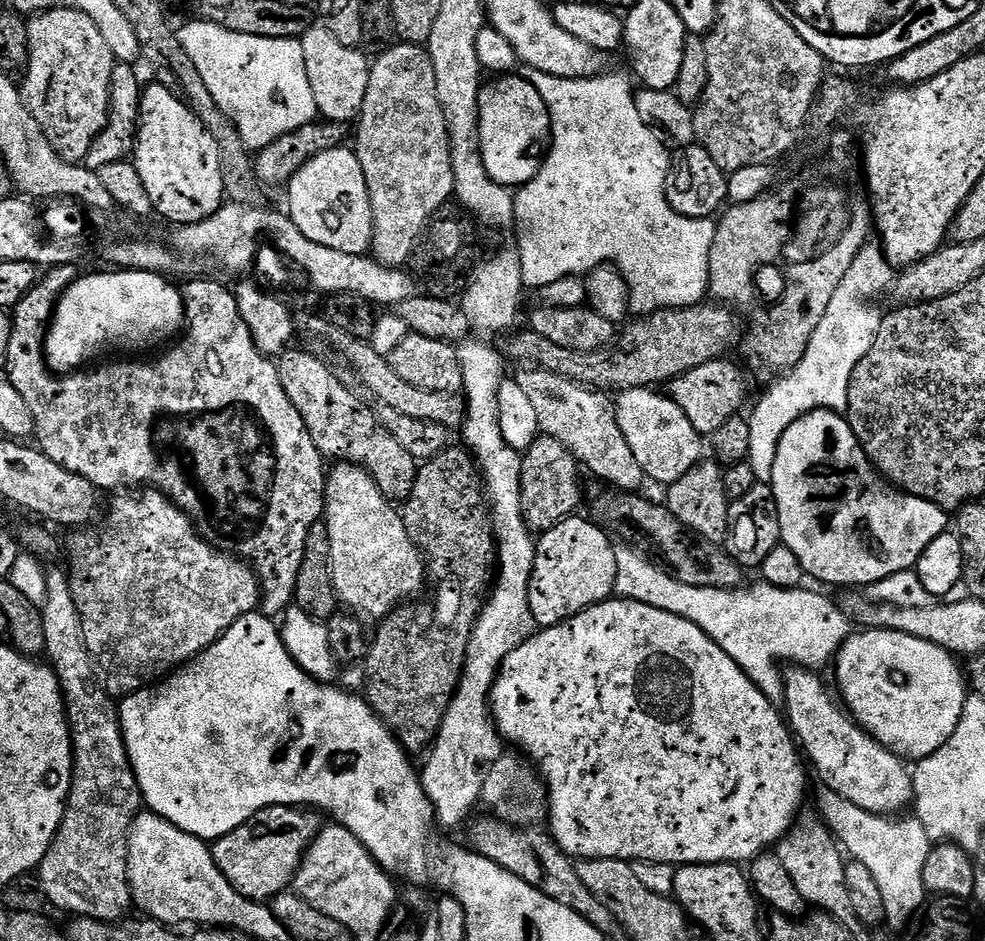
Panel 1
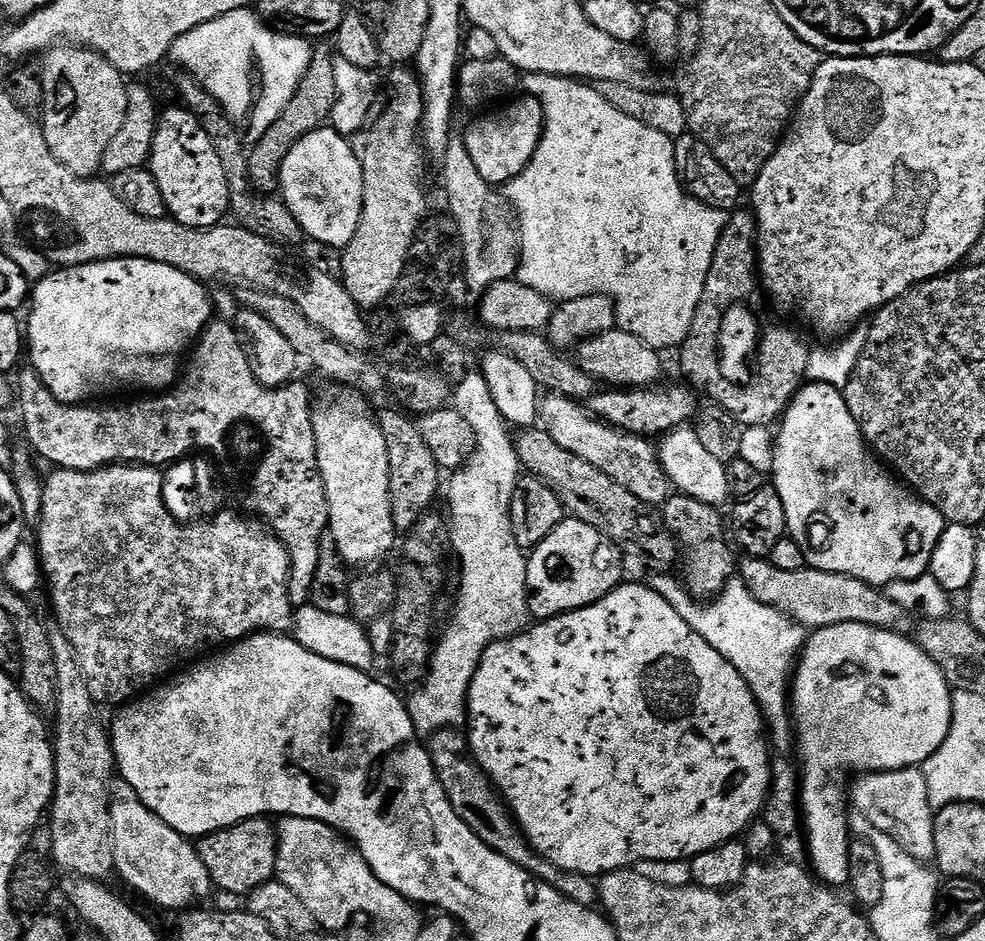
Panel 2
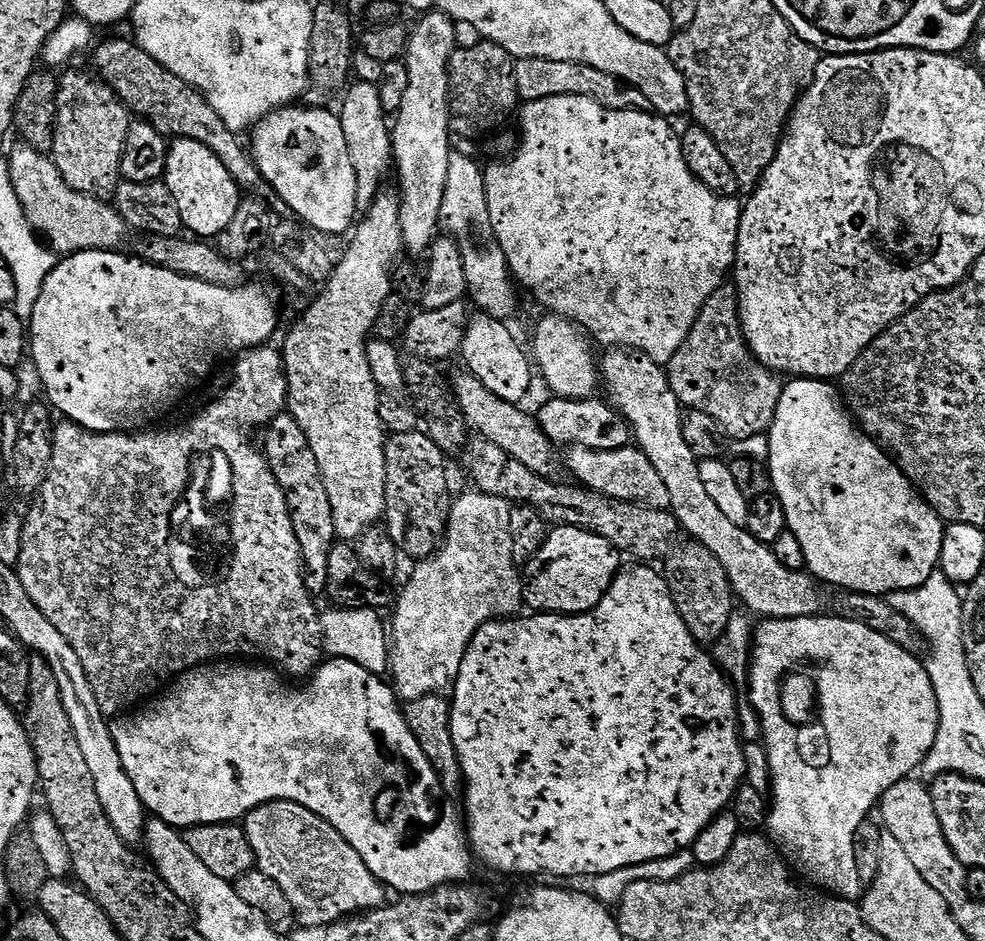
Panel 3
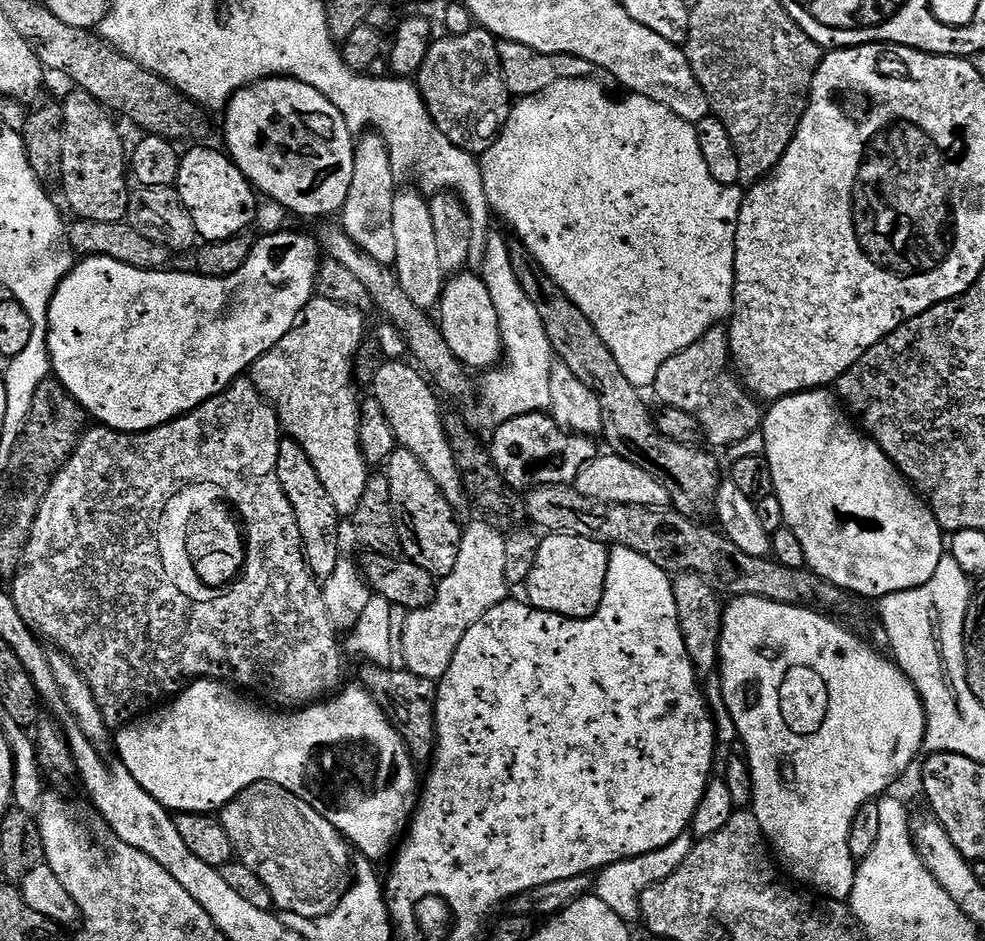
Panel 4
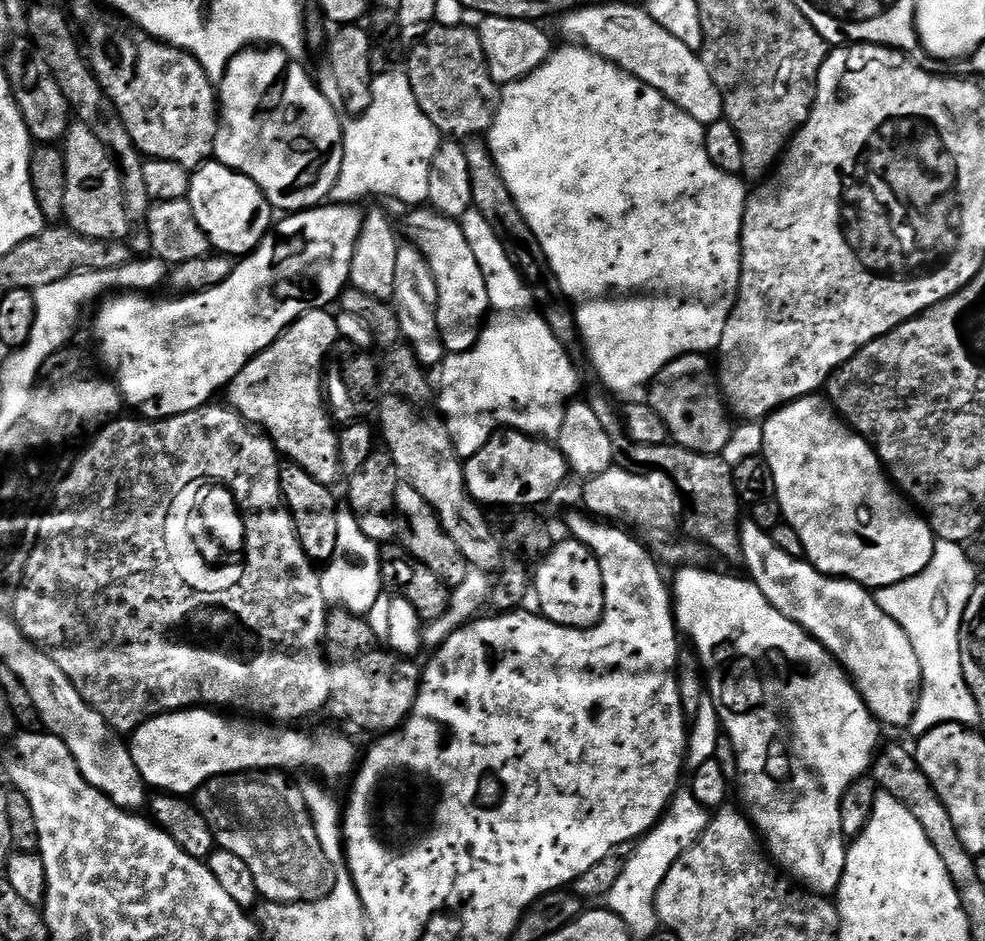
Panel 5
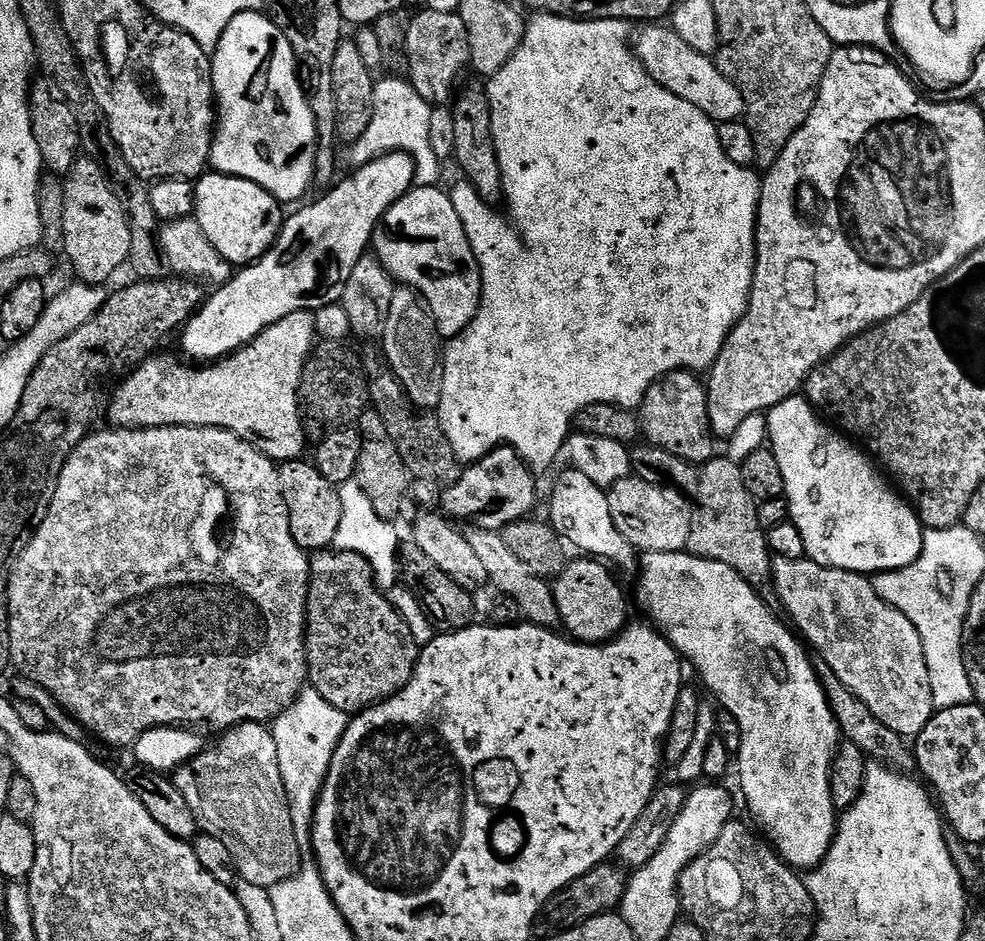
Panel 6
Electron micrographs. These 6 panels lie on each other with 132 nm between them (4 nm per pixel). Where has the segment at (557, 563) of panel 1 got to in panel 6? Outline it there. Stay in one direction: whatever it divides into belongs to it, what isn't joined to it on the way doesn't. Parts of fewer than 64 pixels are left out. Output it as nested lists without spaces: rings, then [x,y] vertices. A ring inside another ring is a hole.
[[[576,558],[554,580],[560,624],[569,637],[585,644],[603,644],[615,640],[629,623],[628,600],[620,584],[611,576],[609,565],[596,558]]]

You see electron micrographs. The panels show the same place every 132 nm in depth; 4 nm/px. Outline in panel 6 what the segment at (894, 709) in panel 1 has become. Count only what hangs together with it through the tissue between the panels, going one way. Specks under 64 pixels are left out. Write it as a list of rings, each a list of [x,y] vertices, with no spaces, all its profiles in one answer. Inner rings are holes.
[[[687,550],[683,552],[646,552],[638,560],[639,576],[640,604],[648,611],[649,617],[647,616],[647,619],[659,629],[665,640],[672,643],[673,648],[687,663],[689,660],[700,671],[705,686],[721,700],[722,708],[729,711],[738,720],[742,732],[741,748],[738,753],[738,759],[740,759],[740,788],[744,791],[745,798],[748,799],[749,810],[756,815],[757,822],[764,827],[765,833],[763,832],[763,835],[770,841],[780,859],[793,869],[815,870],[819,868],[820,863],[828,857],[832,840],[836,837],[838,812],[833,808],[831,802],[831,770],[832,761],[837,756],[837,749],[842,743],[842,737],[838,722],[832,713],[832,707],[828,704],[828,699],[824,693],[824,687],[820,685],[820,679],[816,676],[813,661],[811,659],[808,661],[808,656],[804,653],[805,645],[797,639],[793,629],[787,623],[784,625],[764,605],[764,600],[760,597],[761,593],[745,582],[734,570],[730,570],[730,566],[726,566],[722,562],[703,560],[701,556],[694,556]]]

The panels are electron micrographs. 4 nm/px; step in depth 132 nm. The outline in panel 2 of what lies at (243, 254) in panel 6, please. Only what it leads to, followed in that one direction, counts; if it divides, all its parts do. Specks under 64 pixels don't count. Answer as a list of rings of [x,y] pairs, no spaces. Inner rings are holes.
[[[183,106],[159,113],[150,171],[166,198],[168,216],[182,226],[213,228],[229,215],[228,175],[218,162],[214,142],[202,130],[200,119]]]

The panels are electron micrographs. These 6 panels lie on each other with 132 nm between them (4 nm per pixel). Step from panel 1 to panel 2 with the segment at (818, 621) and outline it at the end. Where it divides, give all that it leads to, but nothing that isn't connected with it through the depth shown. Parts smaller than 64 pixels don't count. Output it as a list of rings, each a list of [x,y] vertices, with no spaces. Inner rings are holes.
[[[656,574],[650,580],[650,586],[682,617],[682,622],[694,630],[694,634],[702,634],[738,674],[750,686],[750,694],[760,707],[764,716],[766,735],[771,747],[777,753],[788,754],[797,747],[796,730],[793,727],[792,709],[790,707],[790,681],[804,650],[806,629],[797,624],[786,614],[774,610],[774,606],[766,606],[748,592],[748,587],[739,578],[733,578],[725,586],[723,592],[714,600],[701,602],[690,595],[687,588],[672,574]]]

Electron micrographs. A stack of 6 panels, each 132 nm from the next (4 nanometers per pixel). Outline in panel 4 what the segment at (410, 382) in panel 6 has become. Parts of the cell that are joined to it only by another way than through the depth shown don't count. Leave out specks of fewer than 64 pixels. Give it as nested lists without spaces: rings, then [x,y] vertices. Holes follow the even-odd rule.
[[[397,191],[394,198],[394,246],[398,250],[394,271],[398,282],[402,282],[402,291],[414,302],[414,306],[425,310],[435,309],[440,302],[440,295],[444,292],[446,274],[438,262],[438,242],[434,238],[434,222],[430,218],[428,200],[419,191]]]

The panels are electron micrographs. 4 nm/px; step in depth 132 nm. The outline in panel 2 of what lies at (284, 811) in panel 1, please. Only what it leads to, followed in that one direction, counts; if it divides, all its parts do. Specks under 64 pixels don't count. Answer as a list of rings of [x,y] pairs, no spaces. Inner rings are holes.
[[[268,818],[243,820],[229,828],[220,828],[209,836],[199,837],[196,852],[206,866],[208,877],[217,889],[232,896],[247,897],[258,886],[276,876],[276,834],[277,825]]]

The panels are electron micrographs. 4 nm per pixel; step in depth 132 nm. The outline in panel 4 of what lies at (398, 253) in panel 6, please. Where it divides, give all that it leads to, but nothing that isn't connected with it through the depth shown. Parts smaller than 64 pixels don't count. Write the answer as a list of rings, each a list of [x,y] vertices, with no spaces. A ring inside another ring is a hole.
[[[465,270],[453,275],[445,283],[439,307],[444,308],[444,317],[439,317],[438,320],[440,333],[446,338],[450,350],[454,350],[456,357],[464,363],[465,368],[488,370],[499,365],[496,363],[501,363],[504,343],[500,337],[498,310],[494,310],[490,290],[486,290],[483,279],[475,271]]]

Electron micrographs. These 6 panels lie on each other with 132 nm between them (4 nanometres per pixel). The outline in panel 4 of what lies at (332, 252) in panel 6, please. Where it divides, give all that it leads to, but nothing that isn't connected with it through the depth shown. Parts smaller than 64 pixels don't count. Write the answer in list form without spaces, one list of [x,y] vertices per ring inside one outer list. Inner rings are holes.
[[[276,232],[273,236],[257,239],[252,246],[250,258],[246,258],[246,266],[229,276],[202,276],[195,271],[172,272],[173,270],[138,270],[134,266],[126,266],[126,262],[114,262],[109,256],[90,256],[81,259],[66,274],[66,278],[58,286],[48,311],[48,356],[52,359],[51,375],[69,394],[84,407],[85,413],[92,416],[97,425],[113,428],[115,432],[149,432],[152,428],[162,426],[171,420],[185,416],[202,402],[222,394],[236,380],[241,379],[251,369],[262,354],[269,352],[288,331],[296,324],[302,310],[314,298],[316,290],[316,271],[320,268],[322,249],[315,237],[304,232]]]

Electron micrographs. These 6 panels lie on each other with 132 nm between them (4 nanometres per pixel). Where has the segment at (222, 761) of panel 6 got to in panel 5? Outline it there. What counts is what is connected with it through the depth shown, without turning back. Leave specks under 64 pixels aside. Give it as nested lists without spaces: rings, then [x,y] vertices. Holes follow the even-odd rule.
[[[276,770],[218,776],[194,793],[194,803],[216,836],[217,845],[230,850],[230,854],[238,854],[250,866],[250,874],[254,874],[265,901],[305,904],[326,898],[336,875],[322,846],[318,846],[318,834],[314,834],[303,791],[284,776],[287,775]]]

